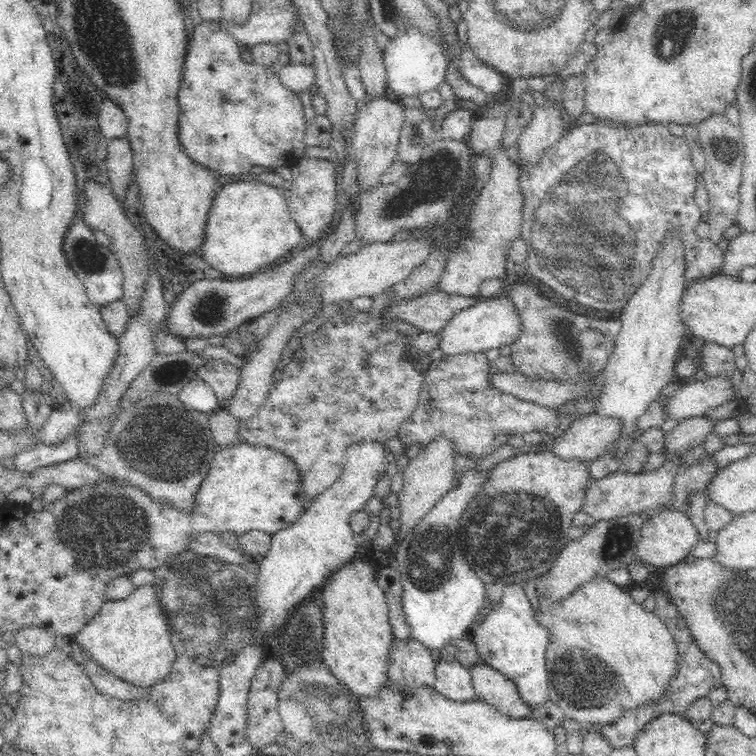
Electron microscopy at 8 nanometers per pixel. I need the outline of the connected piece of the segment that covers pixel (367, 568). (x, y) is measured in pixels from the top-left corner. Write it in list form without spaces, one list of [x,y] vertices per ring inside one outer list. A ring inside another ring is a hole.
[[[354,559],[346,562],[333,572],[322,586],[323,594],[323,646],[322,661],[333,672],[333,675],[345,684],[349,695],[373,696],[382,685],[390,680],[388,672],[389,653],[392,649],[393,634],[389,620],[387,597],[376,580],[376,570],[370,562]]]

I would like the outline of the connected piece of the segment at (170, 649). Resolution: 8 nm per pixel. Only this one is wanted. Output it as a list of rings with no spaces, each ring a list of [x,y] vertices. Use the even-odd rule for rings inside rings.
[[[153,584],[136,586],[126,600],[106,600],[97,615],[71,640],[108,672],[141,687],[164,680],[176,660],[170,627]]]

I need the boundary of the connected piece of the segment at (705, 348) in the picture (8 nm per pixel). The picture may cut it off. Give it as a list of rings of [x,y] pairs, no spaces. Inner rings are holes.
[[[705,342],[701,347],[700,362],[700,368],[708,378],[718,374],[731,378],[737,369],[731,348],[709,342]]]

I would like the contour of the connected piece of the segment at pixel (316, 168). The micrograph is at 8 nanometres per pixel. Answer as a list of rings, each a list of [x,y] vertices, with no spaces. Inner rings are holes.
[[[308,156],[300,158],[291,167],[293,178],[288,184],[291,217],[299,225],[306,242],[321,239],[332,222],[332,214],[336,208],[336,180],[335,164],[329,159],[313,159]]]

